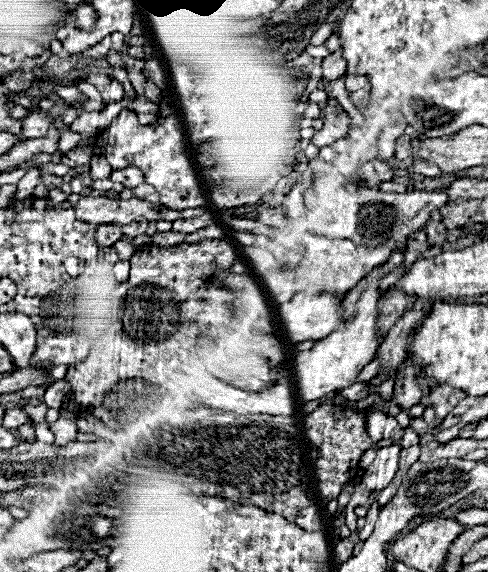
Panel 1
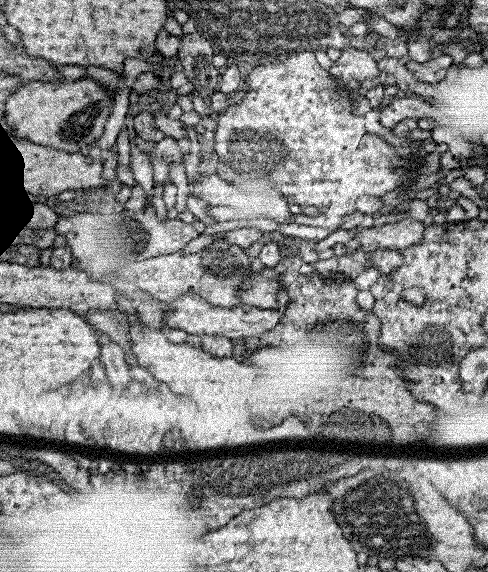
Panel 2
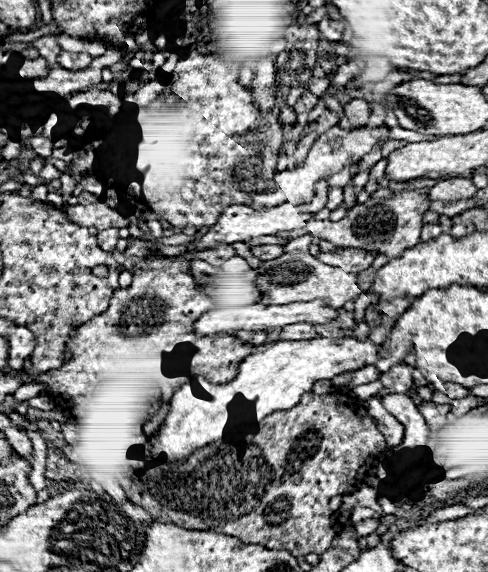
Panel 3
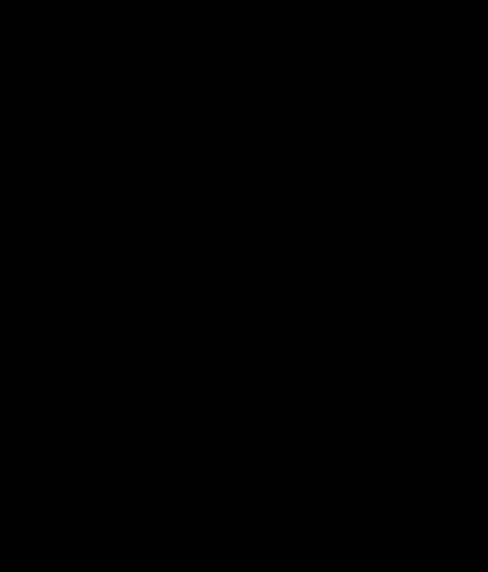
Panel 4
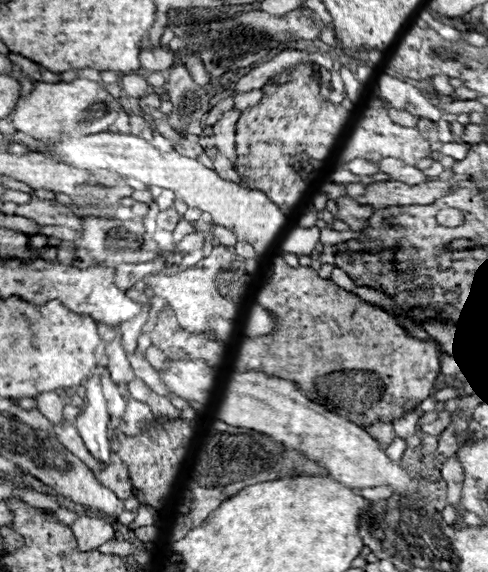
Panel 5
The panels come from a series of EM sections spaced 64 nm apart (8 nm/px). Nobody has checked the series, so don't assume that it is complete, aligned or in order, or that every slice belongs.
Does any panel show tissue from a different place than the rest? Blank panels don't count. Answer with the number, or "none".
none

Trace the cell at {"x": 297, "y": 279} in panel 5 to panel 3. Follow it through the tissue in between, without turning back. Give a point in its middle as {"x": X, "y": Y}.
{"x": 145, "y": 328}

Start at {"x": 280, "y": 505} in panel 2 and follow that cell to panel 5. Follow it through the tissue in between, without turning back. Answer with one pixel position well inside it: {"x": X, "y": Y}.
{"x": 274, "y": 541}

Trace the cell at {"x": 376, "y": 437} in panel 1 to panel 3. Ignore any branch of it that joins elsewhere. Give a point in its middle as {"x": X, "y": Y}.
{"x": 386, "y": 423}

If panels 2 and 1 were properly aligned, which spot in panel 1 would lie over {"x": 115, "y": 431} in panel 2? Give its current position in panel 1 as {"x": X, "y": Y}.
{"x": 358, "y": 440}

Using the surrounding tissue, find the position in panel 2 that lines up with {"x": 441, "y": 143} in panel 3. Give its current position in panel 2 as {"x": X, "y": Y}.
{"x": 57, "y": 157}

